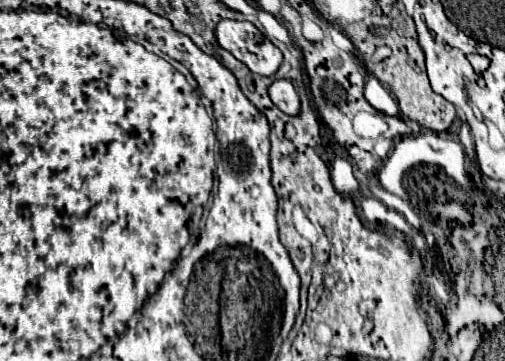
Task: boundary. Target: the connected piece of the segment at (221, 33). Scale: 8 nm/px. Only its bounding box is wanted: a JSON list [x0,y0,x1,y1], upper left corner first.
[216,19,282,75]

